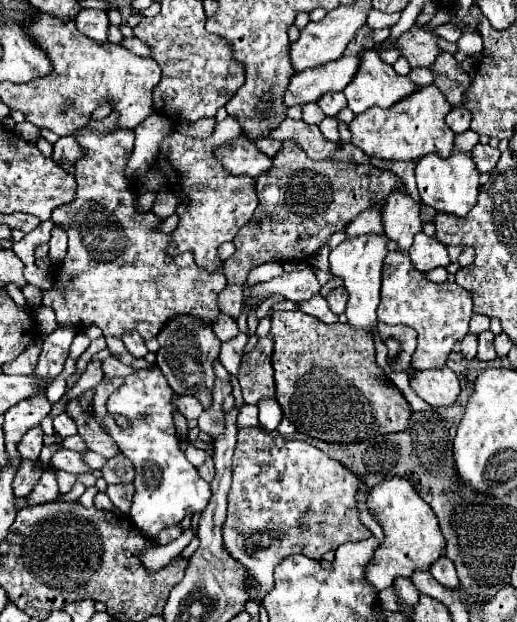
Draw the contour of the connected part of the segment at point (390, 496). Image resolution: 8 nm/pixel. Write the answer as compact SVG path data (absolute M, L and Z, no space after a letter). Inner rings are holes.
M392 476L376 484L366 500L372 518L382 526L386 540L376 548L372 562L364 570L366 582L376 590L390 588L396 576L410 576L414 570L428 570L428 566L444 554L446 542L440 532L434 510L418 496L414 486L402 478Z

